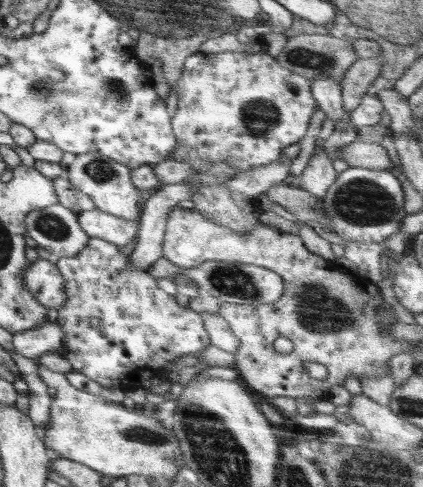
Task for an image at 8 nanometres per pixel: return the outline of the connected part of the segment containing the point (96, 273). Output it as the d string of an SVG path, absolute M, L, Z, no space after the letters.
M90 237L90 242L86 246L86 250L78 252L76 256L66 256L64 258L55 259L55 265L65 280L64 290L66 291L67 303L63 304L58 310L57 322L61 324L63 333L65 334L65 344L60 352L67 358L76 372L86 374L87 378L97 382L104 388L113 389L134 389L135 387L143 387L144 382L152 380L155 377L164 378L166 372L165 366L172 364L172 366L180 364L179 358L184 354L191 352L202 352L208 345L211 344L207 329L204 327L202 314L195 312L193 309L181 307L176 303L175 295L168 294L165 290L158 288L158 282L152 275L147 273L146 270L136 270L129 266L130 256L124 256L118 246L113 243L101 240L100 238Z

